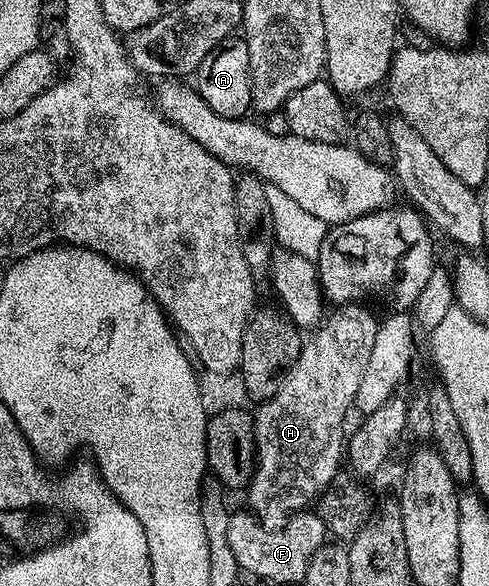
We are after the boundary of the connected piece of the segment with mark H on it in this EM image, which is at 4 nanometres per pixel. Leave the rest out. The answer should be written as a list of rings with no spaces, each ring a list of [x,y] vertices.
[[[353,303],[333,308],[325,316],[322,324],[303,342],[298,359],[280,380],[278,391],[269,401],[259,402],[254,413],[254,435],[256,436],[256,469],[246,486],[247,508],[257,521],[269,527],[279,527],[294,513],[309,508],[319,502],[324,492],[337,480],[336,472],[346,453],[346,429],[344,420],[356,403],[358,383],[366,375],[366,363],[374,348],[374,338],[378,336],[380,321],[368,310],[364,303]]]

